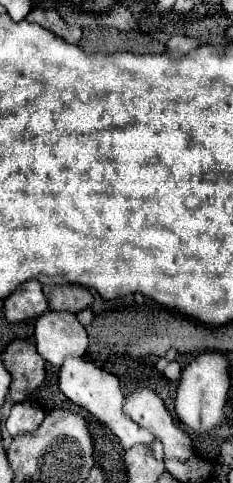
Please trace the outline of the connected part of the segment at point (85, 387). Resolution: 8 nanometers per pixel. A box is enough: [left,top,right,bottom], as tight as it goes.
[60,358,156,448]

